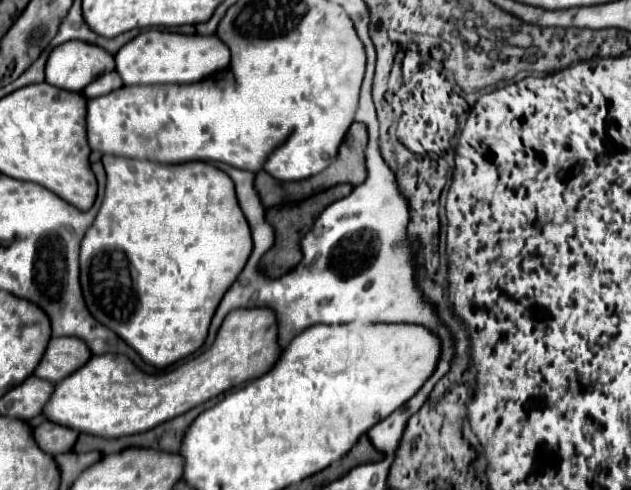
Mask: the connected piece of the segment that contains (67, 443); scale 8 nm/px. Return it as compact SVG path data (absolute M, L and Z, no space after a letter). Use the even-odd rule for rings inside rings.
M43 423L35 429L35 439L39 443L39 447L51 455L59 455L59 453L67 453L73 449L75 441L77 441L79 433L77 429L69 429L57 423Z

